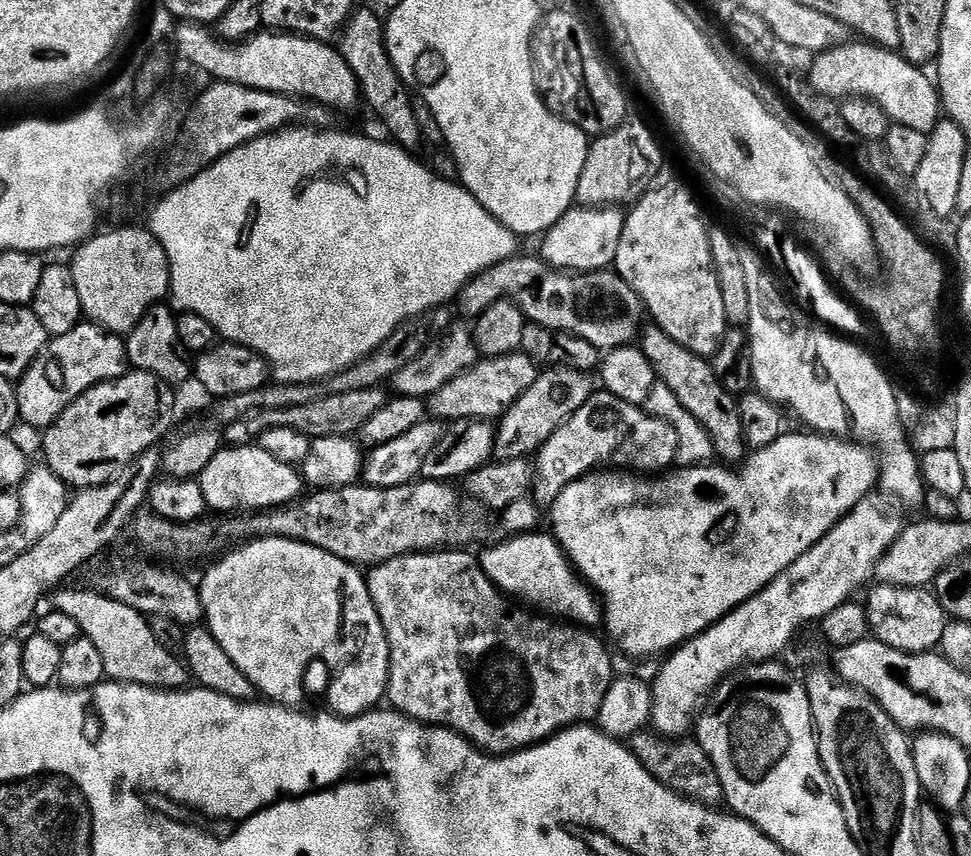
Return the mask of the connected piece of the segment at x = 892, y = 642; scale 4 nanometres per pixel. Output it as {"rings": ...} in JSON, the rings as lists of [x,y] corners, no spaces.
{"rings":[[[877,583],[875,587],[876,589],[869,594],[868,600],[863,601],[871,639],[903,652],[930,652],[939,649],[940,639],[950,622],[950,617],[942,610],[938,598],[931,591],[882,583]]]}

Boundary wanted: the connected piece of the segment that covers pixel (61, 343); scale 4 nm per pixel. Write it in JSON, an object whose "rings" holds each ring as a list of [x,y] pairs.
{"rings":[[[82,322],[70,334],[51,337],[40,357],[20,377],[16,388],[19,419],[37,430],[48,428],[86,390],[118,379],[129,368],[128,349],[117,333],[108,332],[99,324]]]}

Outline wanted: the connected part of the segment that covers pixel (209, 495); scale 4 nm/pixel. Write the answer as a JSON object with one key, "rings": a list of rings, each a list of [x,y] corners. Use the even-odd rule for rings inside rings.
{"rings":[[[224,446],[198,477],[209,509],[216,514],[247,514],[283,508],[301,499],[306,485],[296,468],[286,466],[258,446]]]}

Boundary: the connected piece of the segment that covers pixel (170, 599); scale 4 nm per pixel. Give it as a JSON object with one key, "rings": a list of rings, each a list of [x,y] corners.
{"rings":[[[128,564],[121,572],[114,573],[105,582],[104,588],[109,600],[122,602],[149,618],[170,618],[170,622],[178,622],[186,630],[199,625],[204,618],[199,587],[176,572],[167,572],[152,564]]]}

